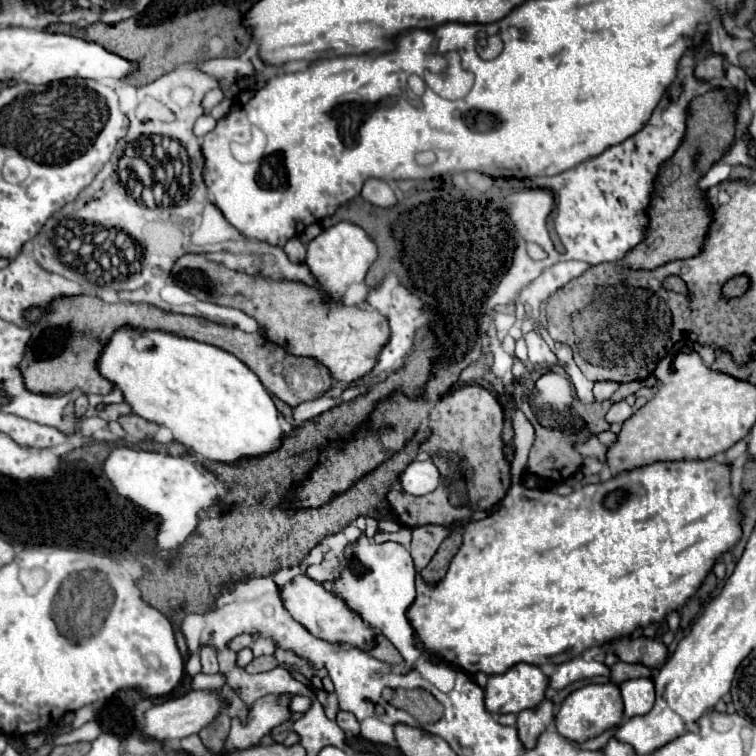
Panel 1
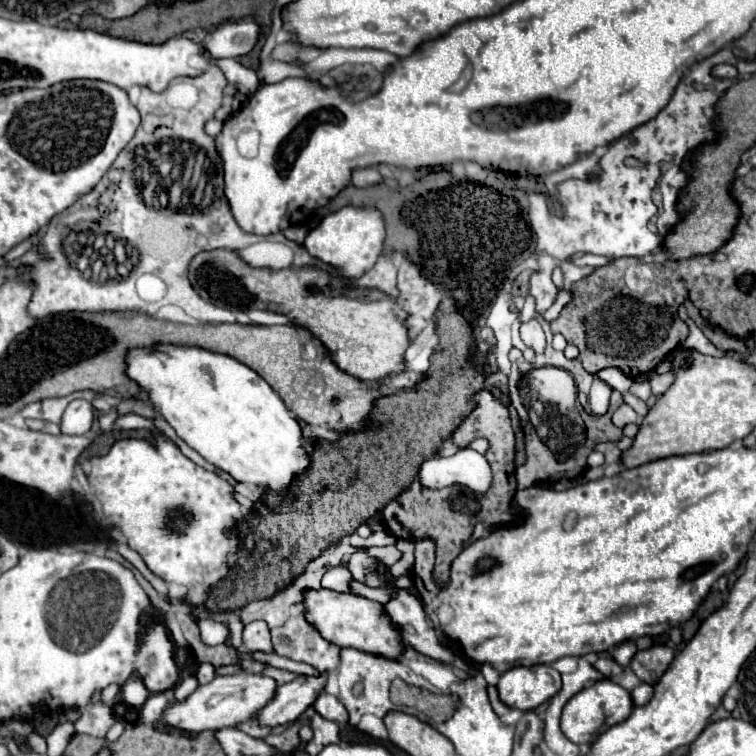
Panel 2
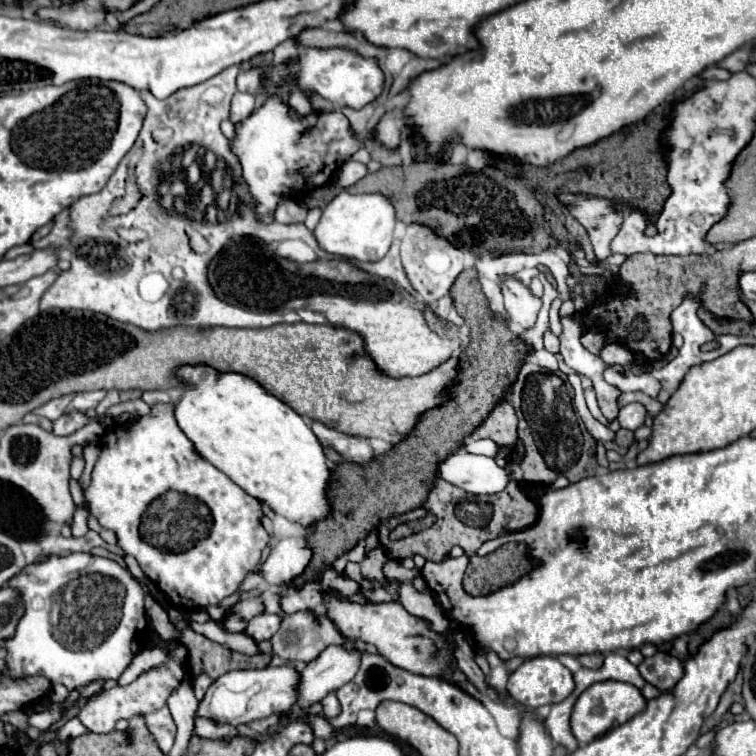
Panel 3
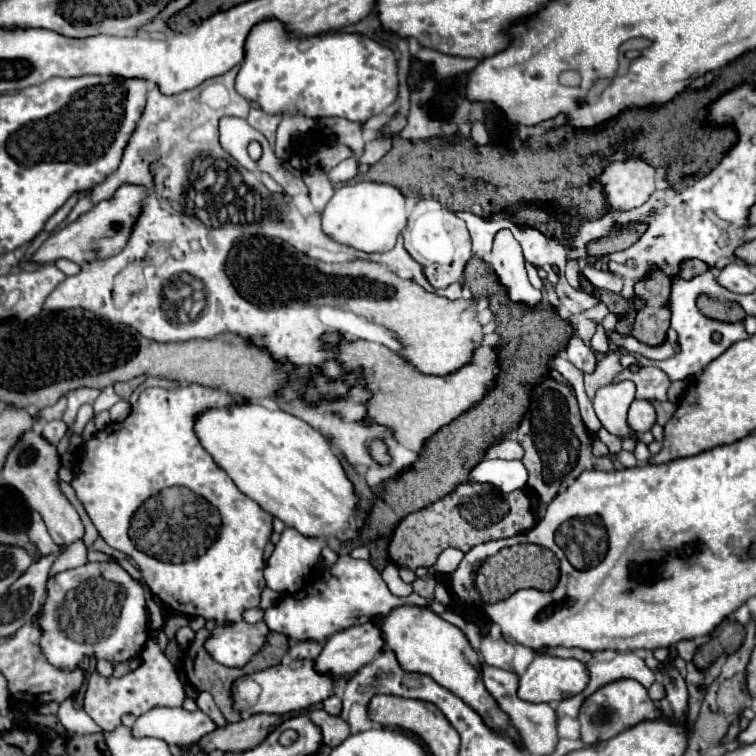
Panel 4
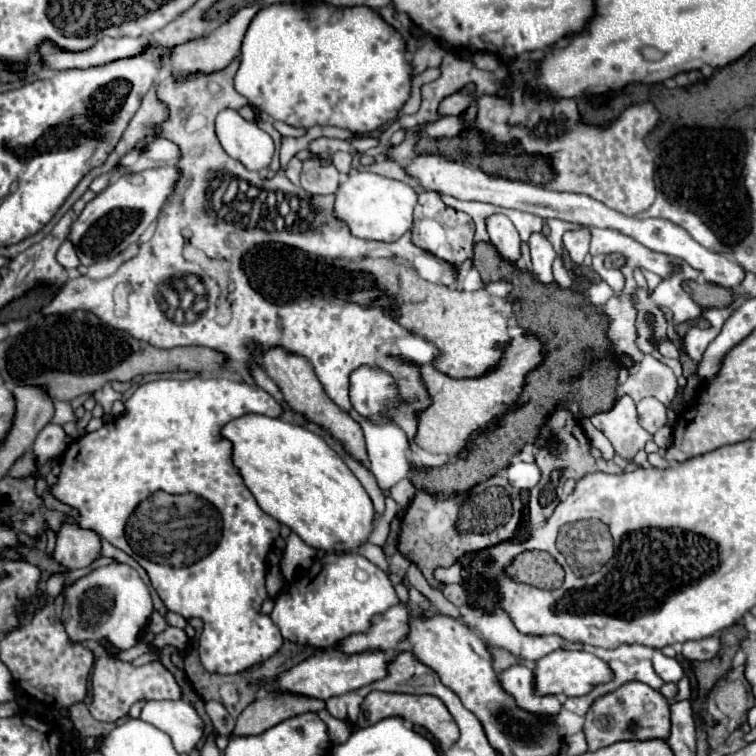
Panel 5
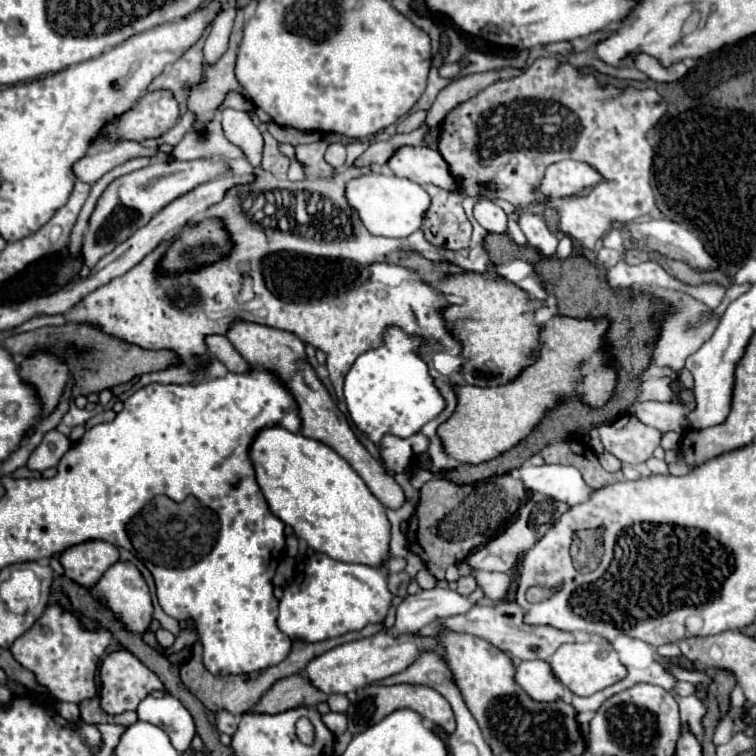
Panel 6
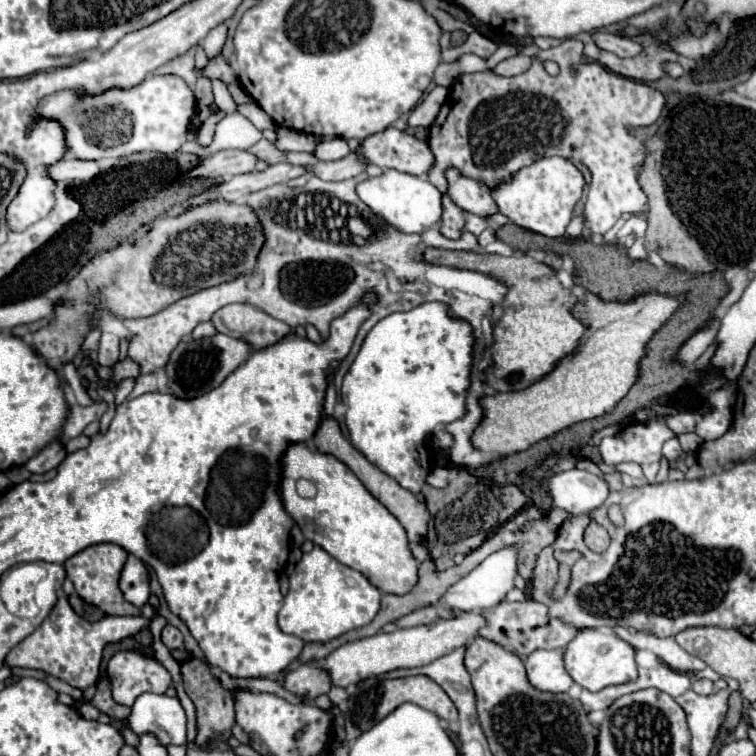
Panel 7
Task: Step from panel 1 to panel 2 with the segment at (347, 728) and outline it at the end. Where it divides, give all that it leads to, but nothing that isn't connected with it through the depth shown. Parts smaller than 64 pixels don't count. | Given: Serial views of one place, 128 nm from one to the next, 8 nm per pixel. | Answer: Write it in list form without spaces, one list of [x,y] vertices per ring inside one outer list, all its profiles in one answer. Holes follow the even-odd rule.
[[[322,692],[322,694],[318,696],[316,704],[314,704],[314,710],[316,710],[320,716],[324,716],[326,720],[334,720],[334,722],[338,722],[338,724],[348,724],[348,712],[346,712],[344,704],[342,704],[336,696],[332,696],[332,694]]]

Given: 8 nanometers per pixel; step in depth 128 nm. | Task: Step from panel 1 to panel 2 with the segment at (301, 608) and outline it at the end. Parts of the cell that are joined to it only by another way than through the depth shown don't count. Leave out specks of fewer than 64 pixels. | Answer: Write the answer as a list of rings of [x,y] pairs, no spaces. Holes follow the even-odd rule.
[[[326,588],[320,590],[308,590],[306,594],[306,618],[310,624],[318,628],[322,638],[326,638],[332,644],[338,644],[342,648],[350,646],[362,652],[370,652],[376,656],[384,656],[390,660],[396,660],[404,652],[404,642],[400,636],[400,630],[394,626],[390,616],[384,612],[380,602],[368,600],[364,596],[356,594],[342,594],[332,592]]]

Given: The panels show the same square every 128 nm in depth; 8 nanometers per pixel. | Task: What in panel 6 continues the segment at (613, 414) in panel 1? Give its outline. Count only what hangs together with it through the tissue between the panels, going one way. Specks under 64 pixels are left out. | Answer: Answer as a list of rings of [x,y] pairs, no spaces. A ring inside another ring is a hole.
[[[638,402],[634,416],[660,432],[684,432],[688,428],[688,410],[676,402]]]

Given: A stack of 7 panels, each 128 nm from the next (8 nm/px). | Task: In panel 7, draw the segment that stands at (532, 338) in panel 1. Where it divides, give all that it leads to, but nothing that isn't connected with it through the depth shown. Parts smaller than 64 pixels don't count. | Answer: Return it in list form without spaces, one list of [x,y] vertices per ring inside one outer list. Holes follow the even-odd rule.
[[[458,168],[446,170],[446,182],[448,182],[446,194],[458,208],[482,218],[496,212],[496,204],[492,204],[492,196],[488,196],[488,188],[480,186],[474,178],[464,176]]]

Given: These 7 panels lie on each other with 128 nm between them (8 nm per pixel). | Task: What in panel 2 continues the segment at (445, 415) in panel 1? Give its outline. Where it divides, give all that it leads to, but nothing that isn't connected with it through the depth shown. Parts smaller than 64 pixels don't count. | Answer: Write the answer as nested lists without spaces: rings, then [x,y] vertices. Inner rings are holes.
[[[482,390],[474,396],[478,402],[476,410],[458,426],[452,434],[452,442],[464,448],[474,438],[486,438],[490,442],[490,450],[486,454],[492,470],[494,470],[494,484],[486,494],[472,494],[468,488],[462,486],[448,486],[436,492],[410,492],[394,498],[384,510],[382,520],[384,526],[394,538],[400,540],[424,540],[430,538],[436,544],[436,578],[440,578],[442,586],[448,582],[450,562],[460,554],[462,542],[466,542],[474,526],[478,522],[486,522],[490,526],[510,524],[516,520],[518,510],[512,508],[512,498],[516,494],[516,476],[514,476],[514,432],[510,426],[510,414],[504,404],[500,404],[488,390]]]

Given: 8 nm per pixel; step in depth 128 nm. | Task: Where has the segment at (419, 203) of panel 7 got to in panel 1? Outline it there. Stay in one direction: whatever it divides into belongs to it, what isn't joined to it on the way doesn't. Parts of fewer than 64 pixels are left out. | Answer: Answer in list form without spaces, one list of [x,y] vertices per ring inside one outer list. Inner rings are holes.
[[[338,222],[334,226],[330,226],[328,230],[322,230],[320,236],[316,236],[314,240],[310,240],[306,264],[310,266],[312,274],[318,278],[318,286],[332,300],[340,300],[350,284],[364,282],[364,276],[366,276],[368,268],[372,266],[372,262],[376,260],[376,256],[378,256],[376,242],[364,228],[360,228],[352,222]]]

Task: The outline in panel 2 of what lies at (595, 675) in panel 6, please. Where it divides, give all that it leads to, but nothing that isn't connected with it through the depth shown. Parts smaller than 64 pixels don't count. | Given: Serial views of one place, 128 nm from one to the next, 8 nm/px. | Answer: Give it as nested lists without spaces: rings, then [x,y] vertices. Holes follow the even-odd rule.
[[[536,664],[530,668],[516,666],[502,672],[498,682],[500,700],[518,710],[536,710],[540,704],[554,698],[562,688],[560,672],[550,664]]]

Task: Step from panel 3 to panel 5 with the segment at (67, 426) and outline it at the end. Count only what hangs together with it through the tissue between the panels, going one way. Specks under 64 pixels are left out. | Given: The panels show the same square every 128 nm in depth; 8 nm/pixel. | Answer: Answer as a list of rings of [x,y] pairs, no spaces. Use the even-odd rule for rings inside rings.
[[[48,424],[38,434],[34,448],[32,448],[38,466],[44,466],[50,460],[56,460],[58,456],[62,456],[64,450],[66,450],[66,434],[64,434],[62,426],[58,426],[58,424]]]

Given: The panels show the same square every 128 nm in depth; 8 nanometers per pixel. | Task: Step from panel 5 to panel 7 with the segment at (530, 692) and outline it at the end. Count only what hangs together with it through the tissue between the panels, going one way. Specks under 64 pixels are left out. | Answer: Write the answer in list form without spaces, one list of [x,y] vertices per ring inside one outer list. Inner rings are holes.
[[[536,650],[526,658],[528,680],[534,688],[544,692],[568,692],[574,684],[564,668],[564,650]]]

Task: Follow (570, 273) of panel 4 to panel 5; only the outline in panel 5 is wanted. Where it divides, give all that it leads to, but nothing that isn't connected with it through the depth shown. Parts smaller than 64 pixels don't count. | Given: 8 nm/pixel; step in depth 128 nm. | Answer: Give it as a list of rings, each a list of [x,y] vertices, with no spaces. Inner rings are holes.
[[[586,226],[568,230],[562,240],[564,240],[564,248],[566,248],[568,256],[572,258],[572,262],[582,264],[584,256],[588,254],[588,248],[590,248],[590,230]]]

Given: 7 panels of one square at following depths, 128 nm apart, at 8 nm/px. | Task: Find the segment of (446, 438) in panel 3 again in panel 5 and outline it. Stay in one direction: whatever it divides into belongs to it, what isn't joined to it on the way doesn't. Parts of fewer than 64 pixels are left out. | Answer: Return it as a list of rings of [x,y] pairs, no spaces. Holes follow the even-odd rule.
[[[490,242],[476,244],[474,266],[480,270],[486,284],[496,280],[510,280],[514,284],[510,298],[524,300],[524,310],[520,310],[518,314],[520,324],[524,324],[524,328],[536,332],[536,336],[544,340],[548,360],[544,360],[544,364],[540,364],[540,368],[536,368],[536,372],[528,376],[528,384],[524,386],[524,404],[508,412],[508,420],[504,420],[504,428],[500,428],[496,436],[488,436],[488,440],[476,440],[476,448],[472,448],[468,456],[450,458],[446,466],[428,470],[424,468],[412,476],[416,488],[436,492],[436,496],[442,494],[444,498],[466,492],[478,482],[484,482],[504,470],[510,464],[512,456],[520,454],[526,444],[536,442],[538,430],[556,408],[570,408],[570,396],[580,408],[578,418],[608,412],[618,398],[618,360],[614,356],[614,346],[606,336],[608,318],[604,314],[598,314],[586,300],[582,278],[576,278],[570,288],[560,288],[556,282],[542,284],[532,272],[522,272],[516,264],[504,260]]]

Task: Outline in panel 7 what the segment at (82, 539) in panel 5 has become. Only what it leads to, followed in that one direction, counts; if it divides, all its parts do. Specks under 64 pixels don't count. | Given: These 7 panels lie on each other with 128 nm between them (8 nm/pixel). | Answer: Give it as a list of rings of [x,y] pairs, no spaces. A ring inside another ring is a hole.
[[[94,544],[94,546],[88,546],[86,550],[74,554],[72,558],[68,558],[64,562],[64,566],[66,566],[68,578],[74,582],[78,596],[86,604],[100,608],[108,616],[140,616],[142,608],[126,602],[118,588],[120,572],[122,572],[126,558],[128,558],[128,552],[118,544]]]

